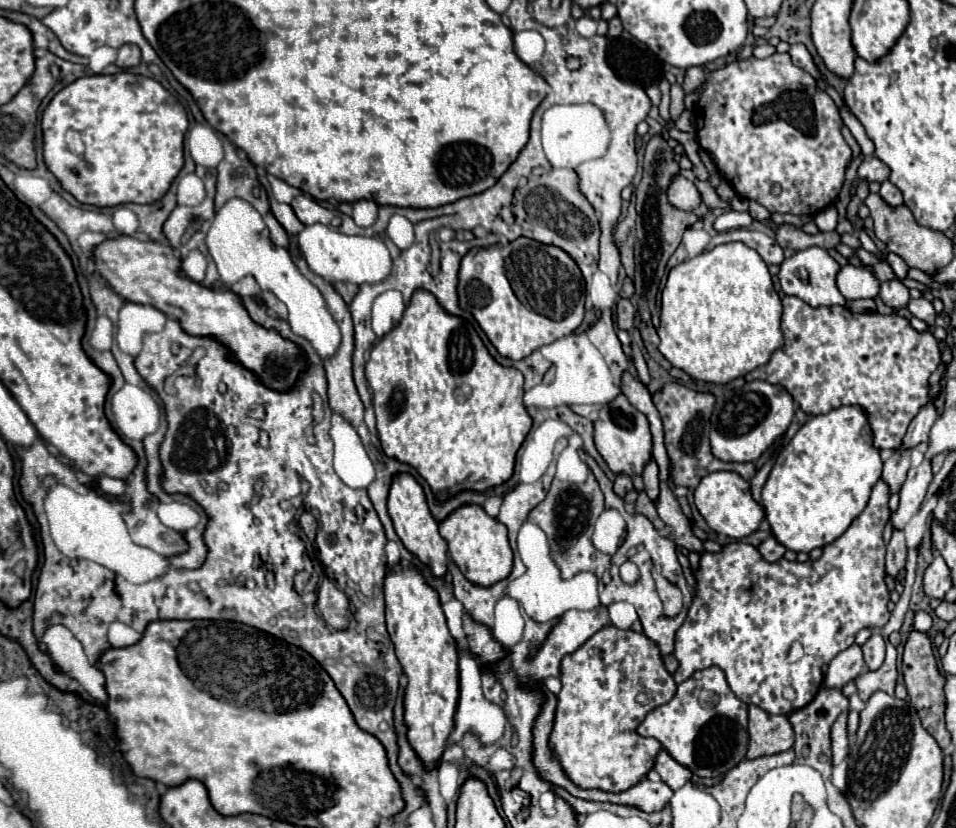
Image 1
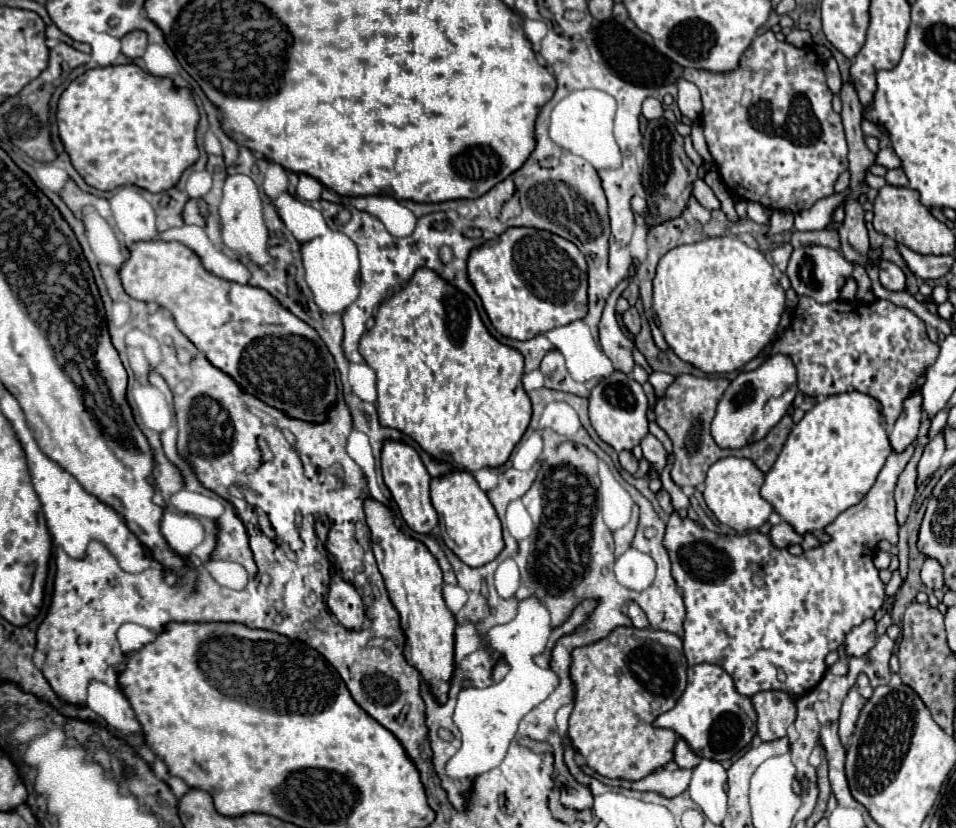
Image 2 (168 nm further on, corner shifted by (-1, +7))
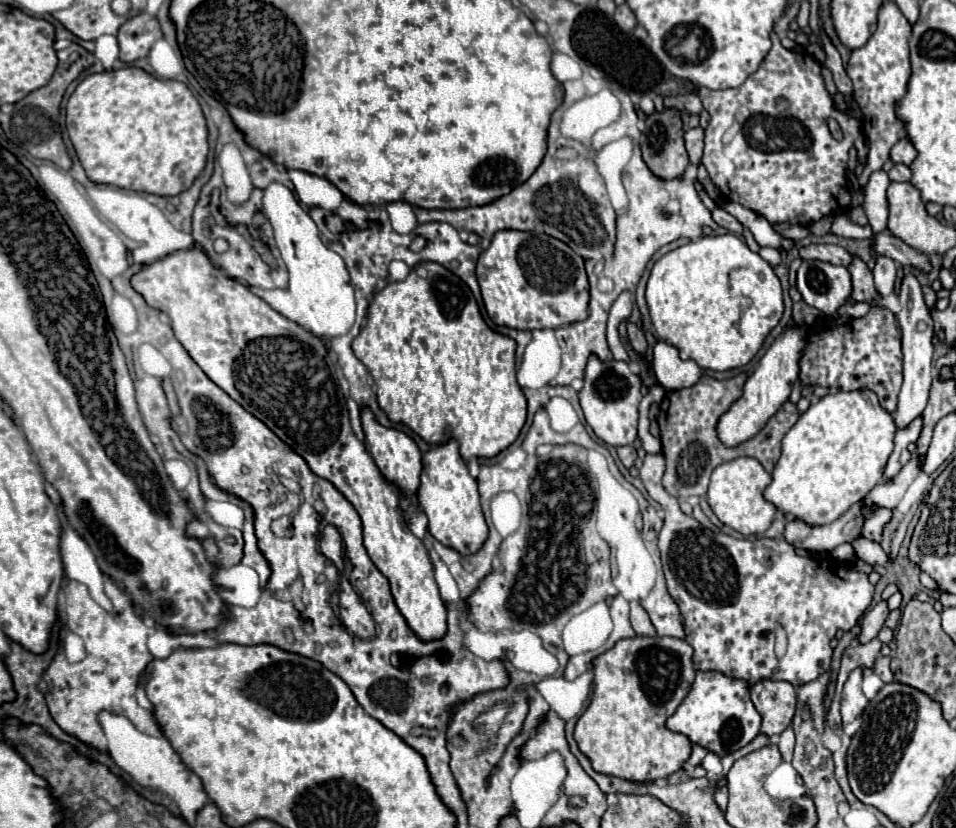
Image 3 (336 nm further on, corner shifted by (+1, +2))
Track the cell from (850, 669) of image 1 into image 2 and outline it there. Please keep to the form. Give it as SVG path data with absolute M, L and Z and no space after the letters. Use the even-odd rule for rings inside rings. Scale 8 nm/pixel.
M872 618L864 620L860 626L852 628L850 634L846 636L846 642L844 642L844 654L856 656L856 658L868 654L868 650L874 648L874 644L876 644L874 628L876 628L876 622Z

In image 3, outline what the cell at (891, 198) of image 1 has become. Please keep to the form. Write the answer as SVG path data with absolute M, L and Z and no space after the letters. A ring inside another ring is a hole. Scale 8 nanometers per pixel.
M898 163L890 169L888 175L890 175L892 181L910 181L910 177L912 177L910 167L908 165L898 165Z

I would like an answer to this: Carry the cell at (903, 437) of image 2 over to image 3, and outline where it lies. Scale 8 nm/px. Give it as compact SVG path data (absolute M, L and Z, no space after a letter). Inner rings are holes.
M906 273L900 285L900 305L902 311L898 313L898 325L900 325L900 335L902 335L902 353L904 353L904 383L902 383L902 391L898 397L898 409L894 413L896 419L896 427L904 429L914 417L922 415L926 401L928 401L928 391L932 385L932 317L928 307L924 305L924 297L922 297L922 287L918 283L918 279L912 273Z

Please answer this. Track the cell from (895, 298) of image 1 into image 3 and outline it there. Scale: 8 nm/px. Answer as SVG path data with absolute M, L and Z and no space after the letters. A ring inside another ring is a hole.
M876 257L876 265L872 269L874 283L880 295L890 295L894 291L894 279L896 279L896 265L888 257Z

